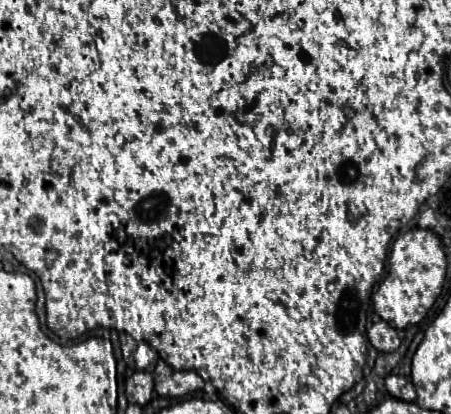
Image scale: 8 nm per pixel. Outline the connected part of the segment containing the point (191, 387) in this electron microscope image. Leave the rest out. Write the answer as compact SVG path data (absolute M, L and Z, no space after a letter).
M163 359L157 361L153 371L155 391L161 397L185 397L197 391L197 373L193 371L175 371Z

